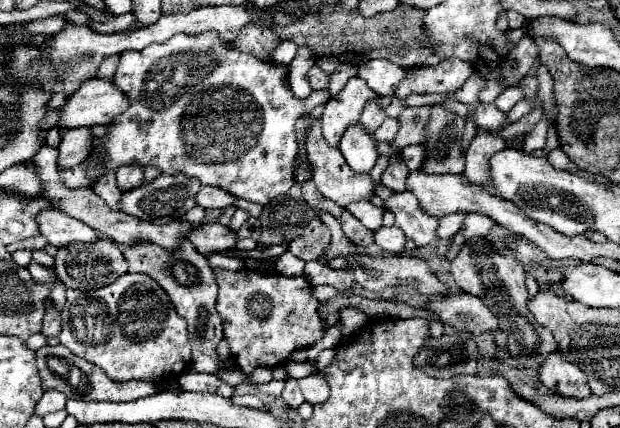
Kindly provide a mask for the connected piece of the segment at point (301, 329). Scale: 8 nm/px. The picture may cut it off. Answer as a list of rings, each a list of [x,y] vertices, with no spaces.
[[[215,269],[219,285],[217,313],[223,319],[223,333],[231,355],[243,373],[251,373],[257,365],[277,367],[291,351],[315,345],[325,337],[327,325],[319,317],[319,301],[311,293],[305,277],[287,277],[261,271],[227,271]]]

